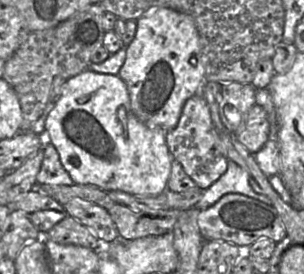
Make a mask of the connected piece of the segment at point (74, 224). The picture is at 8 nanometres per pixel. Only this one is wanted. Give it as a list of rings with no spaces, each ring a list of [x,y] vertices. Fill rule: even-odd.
[[[68,215],[54,225],[45,236],[63,245],[76,245],[90,249],[98,249],[101,245],[96,235],[77,219]]]

